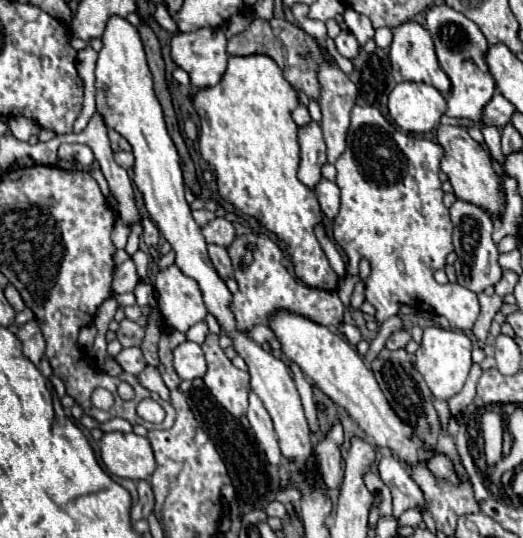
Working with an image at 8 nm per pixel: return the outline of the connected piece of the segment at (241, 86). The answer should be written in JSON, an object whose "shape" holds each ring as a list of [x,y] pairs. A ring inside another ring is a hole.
{"shape":[[[249,54],[249,56],[229,56],[227,70],[219,84],[197,88],[191,96],[193,106],[199,114],[199,150],[207,164],[215,170],[217,190],[219,194],[239,208],[243,214],[257,218],[267,230],[275,232],[287,244],[287,252],[291,254],[297,278],[315,288],[335,290],[339,276],[329,266],[325,252],[321,250],[313,226],[321,222],[321,210],[317,204],[317,196],[305,188],[297,180],[299,168],[299,136],[297,124],[293,124],[293,110],[299,104],[297,90],[283,78],[279,66],[273,58],[265,54]]]}

